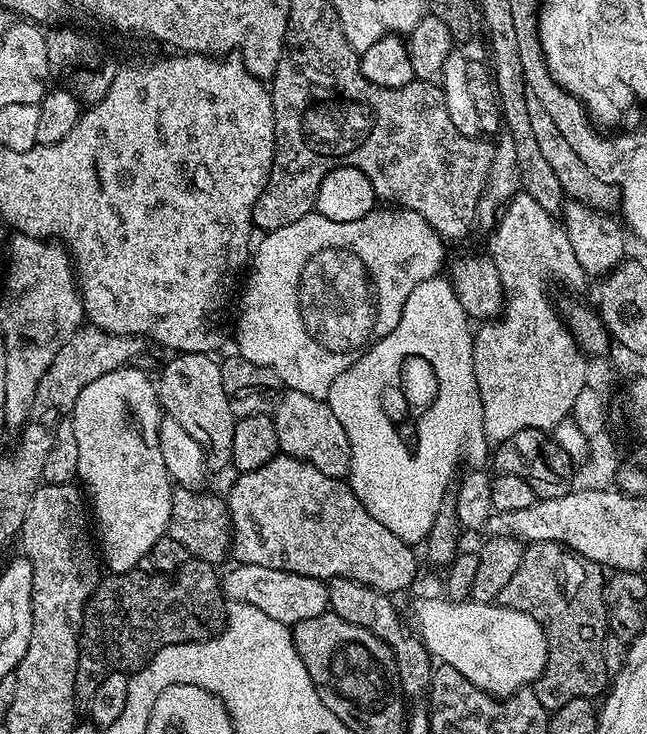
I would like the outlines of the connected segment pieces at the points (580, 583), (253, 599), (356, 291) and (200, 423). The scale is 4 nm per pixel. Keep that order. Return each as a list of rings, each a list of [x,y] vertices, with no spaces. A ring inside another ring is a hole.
[[[549,540],[528,544],[514,578],[510,578],[510,583],[502,589],[499,603],[505,608],[522,610],[530,614],[530,618],[537,620],[546,634],[548,657],[542,674],[535,682],[534,691],[540,705],[549,710],[566,706],[566,702],[571,702],[574,698],[592,700],[609,687],[610,675],[603,661],[603,640],[609,633],[604,601],[606,572],[603,572],[600,567],[597,561],[578,556],[569,548]]]
[[[237,563],[235,567],[222,576],[222,591],[229,601],[258,606],[262,614],[270,614],[270,618],[289,626],[306,618],[318,618],[318,614],[329,611],[325,581],[290,574],[286,570],[270,570],[270,566]]]
[[[377,206],[370,214],[366,214],[366,218],[358,218],[358,222],[330,222],[330,218],[322,218],[319,212],[313,210],[310,214],[298,218],[298,222],[290,222],[290,226],[282,226],[267,233],[263,239],[260,245],[259,243],[255,245],[254,255],[250,260],[250,271],[247,273],[246,283],[238,300],[240,317],[237,320],[235,317],[234,320],[234,340],[236,336],[236,344],[240,347],[237,348],[239,355],[258,366],[266,366],[274,370],[274,374],[280,378],[281,385],[285,389],[310,394],[310,398],[315,400],[327,400],[334,378],[338,378],[342,370],[349,368],[373,344],[378,343],[386,337],[386,334],[394,330],[402,314],[403,304],[406,298],[410,298],[416,284],[441,275],[440,267],[444,264],[444,247],[446,247],[445,241],[434,230],[434,226],[426,222],[426,218],[422,218],[422,214],[414,214],[405,208],[392,206]]]
[[[181,352],[171,357],[173,360],[164,368],[160,380],[158,376],[158,391],[163,411],[169,416],[173,416],[178,422],[182,422],[182,427],[186,429],[186,434],[198,442],[206,453],[206,460],[209,465],[216,468],[228,468],[232,463],[232,447],[234,446],[234,426],[237,417],[230,410],[230,402],[226,398],[226,390],[222,390],[222,374],[220,364],[212,361],[213,357],[207,352]]]

